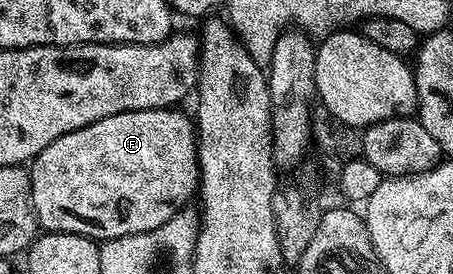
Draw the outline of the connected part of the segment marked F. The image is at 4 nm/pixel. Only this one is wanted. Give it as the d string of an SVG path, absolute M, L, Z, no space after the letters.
M182 109L125 111L56 137L28 167L30 200L39 228L46 233L63 231L105 241L155 231L179 214L193 195L195 198L200 172L195 120L178 110Z

